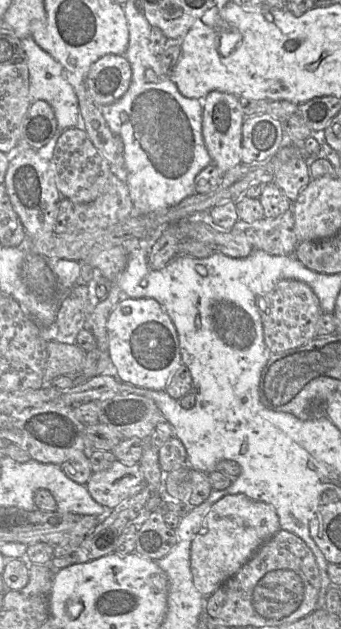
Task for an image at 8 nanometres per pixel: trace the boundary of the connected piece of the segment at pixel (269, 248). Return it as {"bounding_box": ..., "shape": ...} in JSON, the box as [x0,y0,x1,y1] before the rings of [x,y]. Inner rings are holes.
{"bounding_box":[243,208,299,255],"shape":[[[292,208],[275,218],[263,217],[254,221],[246,225],[243,232],[254,250],[271,255],[288,254],[299,243]]]}

